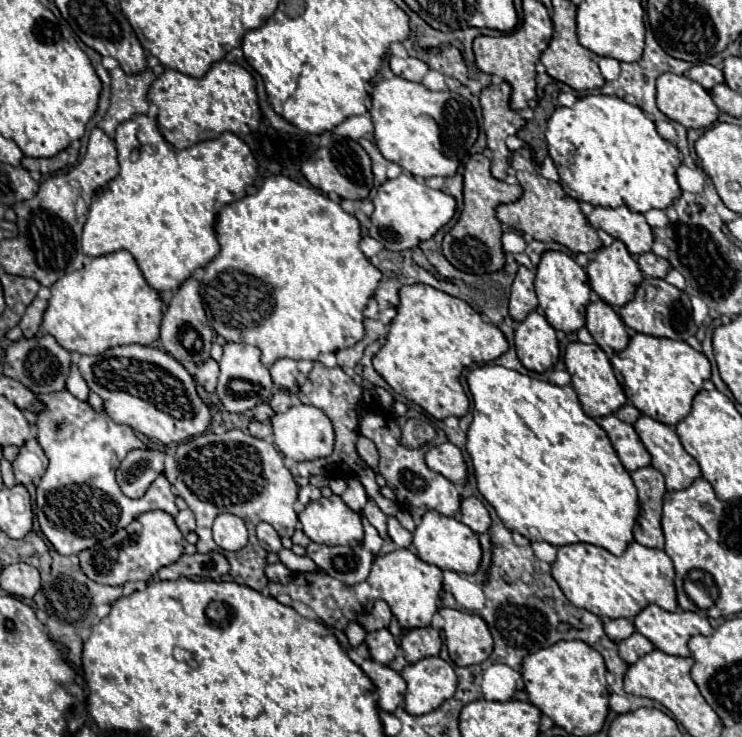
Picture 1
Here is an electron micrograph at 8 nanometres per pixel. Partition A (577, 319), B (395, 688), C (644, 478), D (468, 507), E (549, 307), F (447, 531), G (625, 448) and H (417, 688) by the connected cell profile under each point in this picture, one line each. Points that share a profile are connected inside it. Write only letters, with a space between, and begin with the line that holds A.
A E
B
C
D
F
G
H

